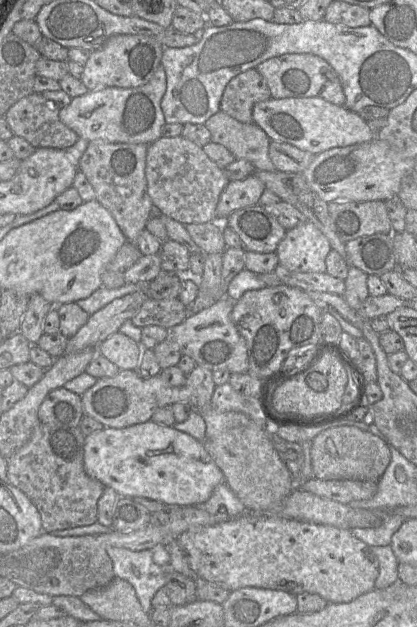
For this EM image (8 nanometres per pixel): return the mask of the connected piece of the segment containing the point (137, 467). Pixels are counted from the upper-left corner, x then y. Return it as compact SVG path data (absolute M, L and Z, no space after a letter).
M154 421L124 428L104 428L85 437L84 469L88 476L113 488L122 497L145 497L160 501L167 507L194 506L206 502L224 476L202 442L173 426Z

